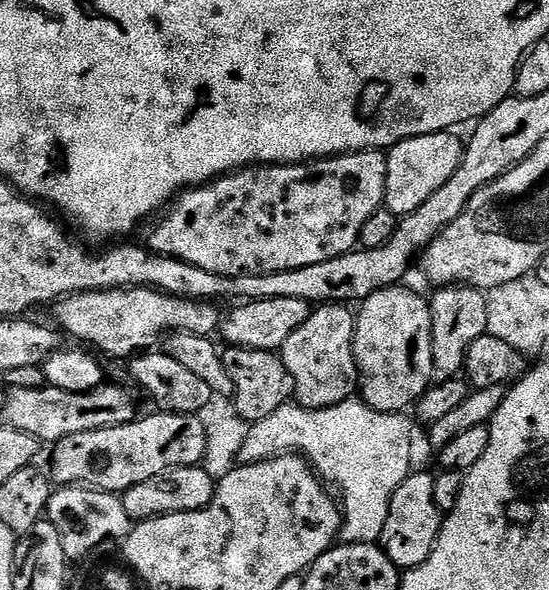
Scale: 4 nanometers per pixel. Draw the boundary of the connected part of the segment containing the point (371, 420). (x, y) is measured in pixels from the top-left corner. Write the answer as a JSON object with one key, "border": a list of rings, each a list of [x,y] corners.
{"border":[[[353,398],[329,408],[302,408],[295,402],[289,402],[274,410],[274,414],[262,418],[262,422],[249,427],[240,452],[239,463],[257,464],[263,460],[272,460],[276,456],[289,454],[304,457],[321,480],[340,491],[338,503],[342,509],[342,519],[339,539],[345,544],[374,544],[379,541],[382,526],[386,526],[386,514],[390,514],[390,498],[394,498],[394,490],[402,486],[402,482],[414,468],[413,421],[411,419],[408,421],[406,417],[407,415],[399,412],[374,410],[360,398]]]}

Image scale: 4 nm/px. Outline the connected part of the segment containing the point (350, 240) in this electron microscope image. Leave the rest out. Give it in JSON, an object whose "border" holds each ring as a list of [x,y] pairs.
{"border":[[[377,150],[375,152],[348,152],[344,156],[326,156],[303,164],[257,164],[241,168],[226,176],[209,180],[208,183],[201,184],[198,188],[189,188],[181,192],[175,200],[167,205],[166,211],[159,217],[161,220],[153,226],[152,233],[149,234],[148,241],[146,241],[147,247],[163,256],[173,256],[179,260],[185,260],[190,266],[210,270],[210,274],[222,274],[223,276],[274,274],[291,268],[315,266],[317,262],[330,262],[330,258],[338,258],[342,254],[353,251],[359,245],[362,226],[365,224],[366,218],[370,218],[370,214],[374,214],[374,210],[378,210],[383,205],[386,194],[387,161],[387,155],[383,151]]]}

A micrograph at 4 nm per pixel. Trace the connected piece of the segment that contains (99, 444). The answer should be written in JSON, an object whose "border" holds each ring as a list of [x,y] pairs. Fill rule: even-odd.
{"border":[[[159,410],[153,413],[153,416],[141,415],[122,426],[70,434],[51,445],[51,479],[60,486],[91,486],[97,492],[123,494],[130,486],[154,478],[154,474],[199,465],[206,454],[207,434],[198,416]]]}

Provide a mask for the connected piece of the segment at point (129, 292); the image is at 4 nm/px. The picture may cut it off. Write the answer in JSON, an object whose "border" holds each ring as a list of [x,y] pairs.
{"border":[[[115,288],[101,292],[79,292],[56,301],[54,305],[57,320],[55,323],[76,339],[73,341],[91,346],[97,353],[105,352],[116,360],[125,359],[124,361],[155,349],[173,332],[211,337],[222,323],[222,312],[216,308],[219,307],[215,303],[187,300],[168,292],[159,292],[157,288]]]}

